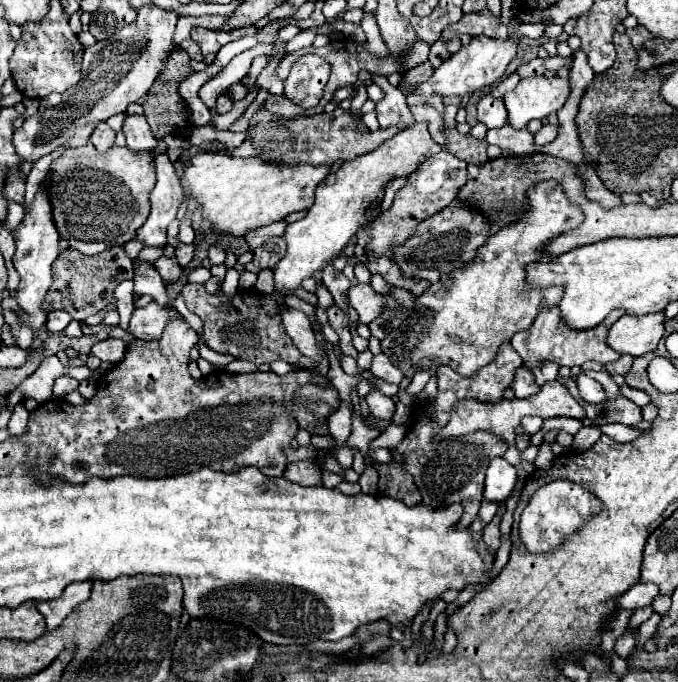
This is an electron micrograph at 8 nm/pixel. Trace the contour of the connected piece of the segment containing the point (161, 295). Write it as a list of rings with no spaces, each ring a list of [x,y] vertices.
[[[140,263],[134,267],[134,293],[136,295],[150,295],[160,307],[168,305],[168,293],[166,293],[166,285],[160,277],[160,273],[156,273],[154,265],[150,263]]]

